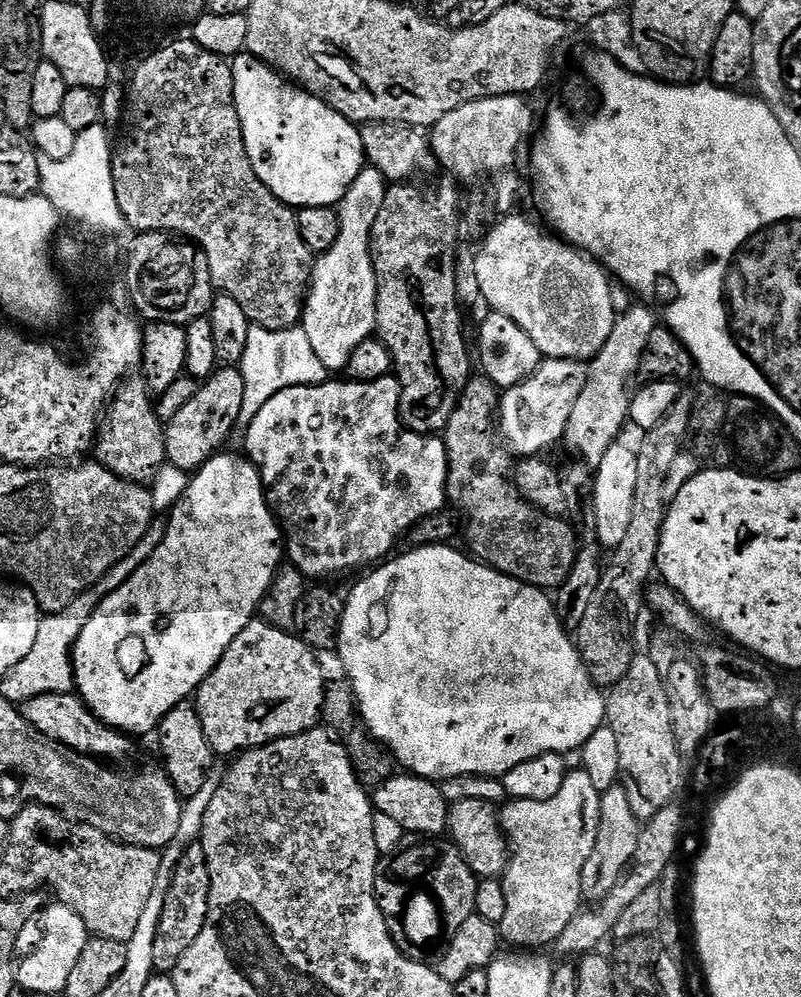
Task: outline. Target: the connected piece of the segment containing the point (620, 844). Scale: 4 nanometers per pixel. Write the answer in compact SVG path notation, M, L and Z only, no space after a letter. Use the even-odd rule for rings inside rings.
M622 786L612 787L610 790L599 793L600 825L598 838L590 850L590 858L586 858L586 866L582 866L581 897L585 901L595 902L606 898L618 878L626 870L630 858L634 858L634 850L638 847L638 838L642 831L642 821L630 810L630 797Z

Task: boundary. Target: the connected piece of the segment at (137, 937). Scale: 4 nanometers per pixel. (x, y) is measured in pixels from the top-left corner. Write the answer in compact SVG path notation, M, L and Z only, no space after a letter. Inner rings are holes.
M209 778L206 786L202 786L202 790L198 790L198 794L194 794L194 798L190 798L184 805L180 825L178 826L178 834L173 844L169 844L163 849L160 857L160 869L158 870L158 878L154 882L154 890L150 894L150 902L146 902L146 910L142 910L142 918L138 918L138 927L134 929L134 938L130 938L127 942L128 953L126 954L126 966L122 970L122 974L136 976L136 978L151 978L154 975L154 938L158 934L158 926L162 918L162 910L166 902L166 894L172 885L172 872L180 865L181 860L186 855L184 847L187 844L195 845L200 835L200 828L204 825L204 815L210 806L210 802L214 798L218 787L215 779Z

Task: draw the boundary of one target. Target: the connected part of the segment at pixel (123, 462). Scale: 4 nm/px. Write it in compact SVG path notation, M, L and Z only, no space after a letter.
M128 378L116 388L110 403L107 405L106 415L98 429L98 439L94 444L95 452L95 459L103 468L108 468L116 476L121 476L122 479L130 481L131 484L147 485L155 480L158 473L168 464L166 428L156 417L156 405L143 379Z

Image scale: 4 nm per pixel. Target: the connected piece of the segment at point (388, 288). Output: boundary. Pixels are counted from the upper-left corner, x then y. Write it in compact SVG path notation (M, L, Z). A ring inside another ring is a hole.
M412 182L393 183L382 202L382 210L378 210L378 218L374 218L372 231L378 339L390 350L394 375L400 381L400 418L404 427L425 434L440 434L448 427L444 421L444 410L440 410L440 414L434 414L438 412L434 406L438 406L438 400L444 400L446 408L446 400L450 396L450 384L440 373L438 344L434 336L432 340L431 332L443 333L453 326L456 315L462 312L462 303L456 292L456 249L458 229L462 224L462 203L460 204L460 196L456 193L457 185L449 183L438 185L436 192L423 192L422 189L415 188L415 183Z

